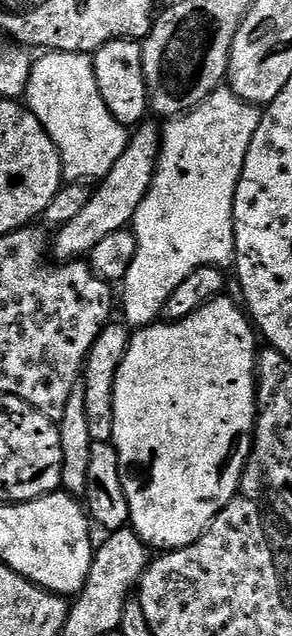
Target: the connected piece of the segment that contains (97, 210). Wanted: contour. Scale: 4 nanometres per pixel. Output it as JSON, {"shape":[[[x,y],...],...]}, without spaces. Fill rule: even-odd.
{"shape":[[[152,120],[145,121],[131,131],[126,152],[118,156],[114,168],[110,168],[106,177],[93,189],[90,204],[86,204],[86,208],[82,208],[82,213],[76,219],[70,220],[70,224],[59,227],[55,231],[54,254],[56,250],[57,263],[63,264],[81,256],[91,255],[94,244],[98,244],[98,240],[110,236],[110,232],[125,229],[131,223],[132,217],[138,212],[138,204],[142,204],[142,200],[146,200],[150,192],[156,161],[160,158],[161,141],[161,127],[159,125],[156,127]]]}

